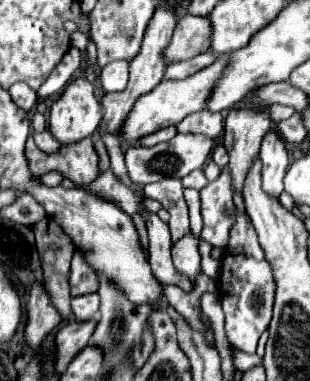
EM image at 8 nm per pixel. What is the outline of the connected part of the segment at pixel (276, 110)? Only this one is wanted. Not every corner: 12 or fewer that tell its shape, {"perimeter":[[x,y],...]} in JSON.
{"perimeter":[[274,104],[268,108],[270,120],[280,122],[294,114],[294,108]]}

